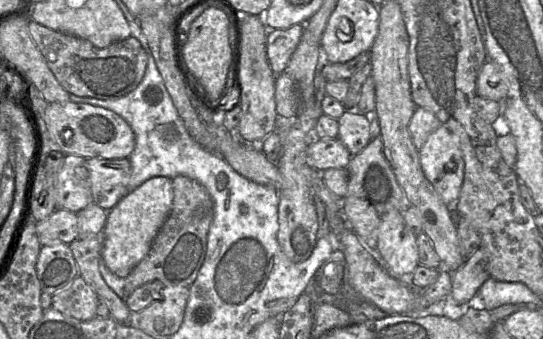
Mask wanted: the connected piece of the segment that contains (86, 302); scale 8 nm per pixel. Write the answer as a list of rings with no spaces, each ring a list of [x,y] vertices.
[[[78,275],[64,289],[52,295],[52,307],[65,316],[87,321],[97,316],[98,300],[96,292]]]

